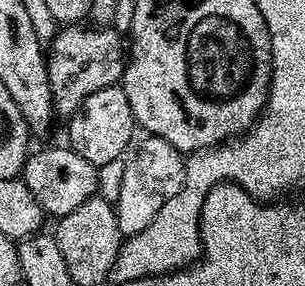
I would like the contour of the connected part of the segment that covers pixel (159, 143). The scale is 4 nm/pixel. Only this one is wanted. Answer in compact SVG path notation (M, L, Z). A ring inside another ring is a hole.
M149 135L144 139L136 153L127 158L120 195L114 204L117 226L126 237L134 236L148 227L159 213L160 207L178 195L186 183L185 156L167 140Z

